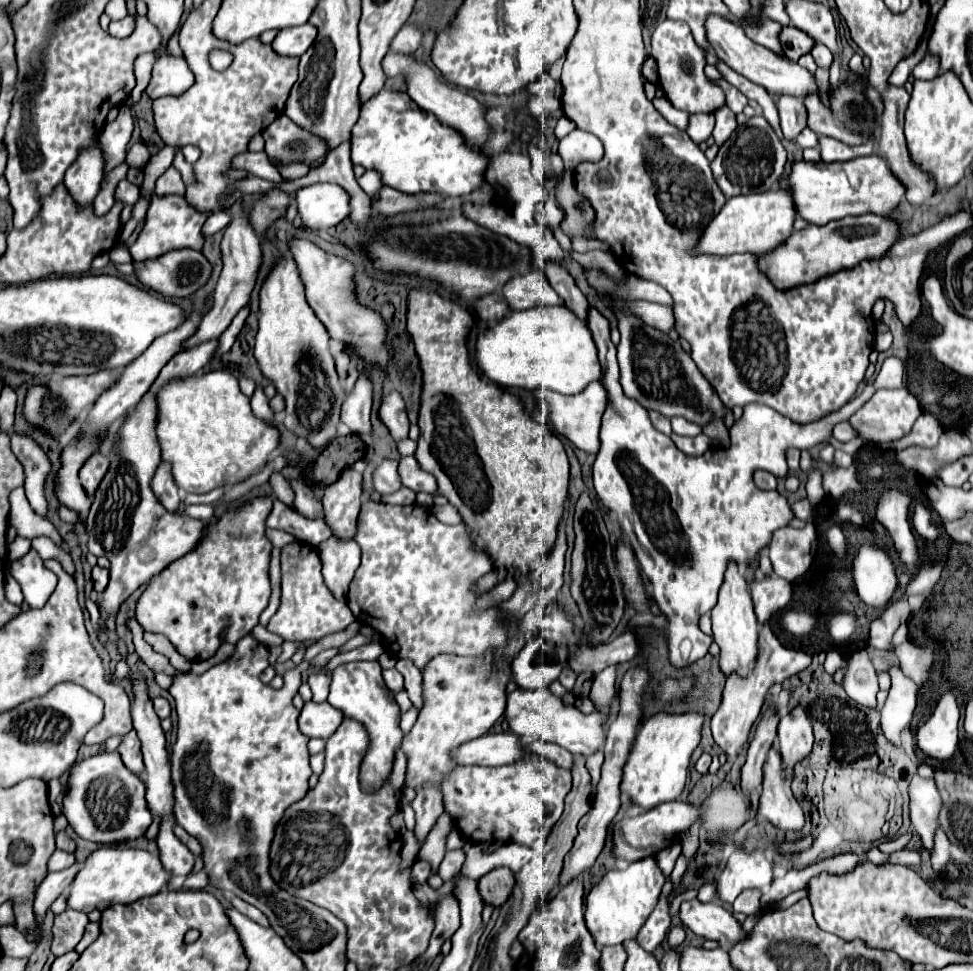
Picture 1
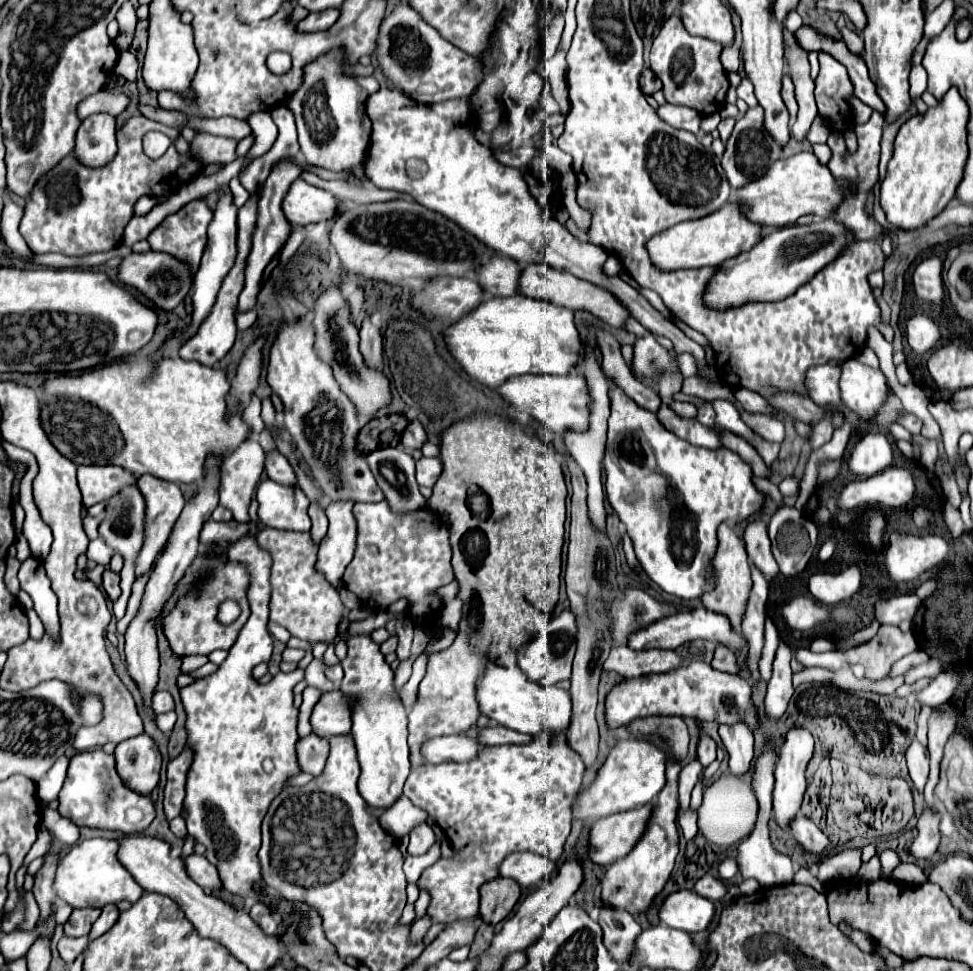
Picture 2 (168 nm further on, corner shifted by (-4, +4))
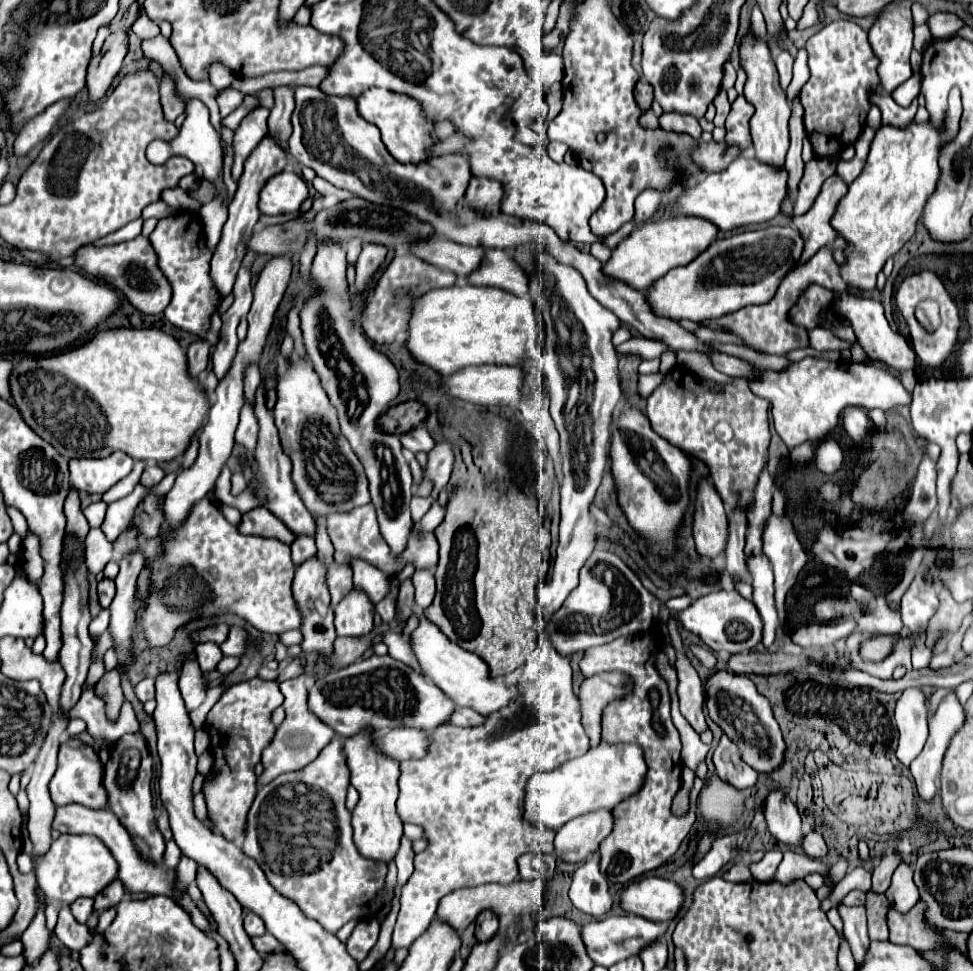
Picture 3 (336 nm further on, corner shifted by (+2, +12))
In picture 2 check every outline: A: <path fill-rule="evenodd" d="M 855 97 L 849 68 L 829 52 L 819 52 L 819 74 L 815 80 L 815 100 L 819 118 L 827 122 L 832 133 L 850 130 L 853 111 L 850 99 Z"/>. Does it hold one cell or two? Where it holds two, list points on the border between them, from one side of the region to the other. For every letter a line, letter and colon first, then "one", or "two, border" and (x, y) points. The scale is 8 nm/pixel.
A: one

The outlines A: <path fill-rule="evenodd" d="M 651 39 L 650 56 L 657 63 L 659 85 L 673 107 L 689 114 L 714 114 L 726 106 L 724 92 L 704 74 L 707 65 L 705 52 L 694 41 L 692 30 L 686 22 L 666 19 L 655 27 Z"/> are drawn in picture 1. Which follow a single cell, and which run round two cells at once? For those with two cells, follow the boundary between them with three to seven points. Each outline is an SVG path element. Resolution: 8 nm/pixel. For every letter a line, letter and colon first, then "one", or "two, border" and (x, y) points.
A: one

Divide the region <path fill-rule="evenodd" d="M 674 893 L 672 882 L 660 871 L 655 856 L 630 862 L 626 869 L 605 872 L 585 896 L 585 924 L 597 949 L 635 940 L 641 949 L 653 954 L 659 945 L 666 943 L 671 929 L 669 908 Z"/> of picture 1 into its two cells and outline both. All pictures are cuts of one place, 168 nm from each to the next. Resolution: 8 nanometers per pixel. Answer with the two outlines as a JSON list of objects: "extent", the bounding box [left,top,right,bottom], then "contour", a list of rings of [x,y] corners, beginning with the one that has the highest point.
[{"extent":[585,856,666,949],"contour":[[[655,856],[630,862],[626,869],[605,872],[602,880],[585,896],[585,924],[597,949],[635,940],[654,910],[666,881]]]},{"extent":[635,881,674,954],"contour":[[[666,881],[657,904],[651,911],[646,924],[642,926],[635,942],[644,951],[653,954],[659,945],[664,945],[667,940],[667,935],[671,929],[672,917],[669,912],[670,899],[674,895],[673,884],[671,881]]]}]

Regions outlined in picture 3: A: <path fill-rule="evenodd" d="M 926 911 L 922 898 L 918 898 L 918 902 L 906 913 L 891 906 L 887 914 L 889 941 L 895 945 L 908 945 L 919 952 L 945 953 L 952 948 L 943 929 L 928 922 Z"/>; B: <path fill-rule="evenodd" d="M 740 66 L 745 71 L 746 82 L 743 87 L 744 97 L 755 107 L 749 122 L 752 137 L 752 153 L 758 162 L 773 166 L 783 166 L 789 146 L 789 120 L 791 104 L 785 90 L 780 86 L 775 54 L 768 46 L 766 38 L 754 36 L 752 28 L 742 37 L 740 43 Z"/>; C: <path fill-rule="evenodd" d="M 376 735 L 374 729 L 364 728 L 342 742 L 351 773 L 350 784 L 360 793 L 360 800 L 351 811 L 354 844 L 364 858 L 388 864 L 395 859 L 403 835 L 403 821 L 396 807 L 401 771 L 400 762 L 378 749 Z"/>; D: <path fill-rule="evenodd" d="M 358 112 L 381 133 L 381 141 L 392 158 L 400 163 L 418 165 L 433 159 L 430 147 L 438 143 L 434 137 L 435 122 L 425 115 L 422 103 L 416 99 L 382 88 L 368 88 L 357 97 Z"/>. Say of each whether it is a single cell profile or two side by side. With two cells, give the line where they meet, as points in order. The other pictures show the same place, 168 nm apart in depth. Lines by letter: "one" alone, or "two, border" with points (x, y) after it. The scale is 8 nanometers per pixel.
A: one
B: one
C: one
D: one

